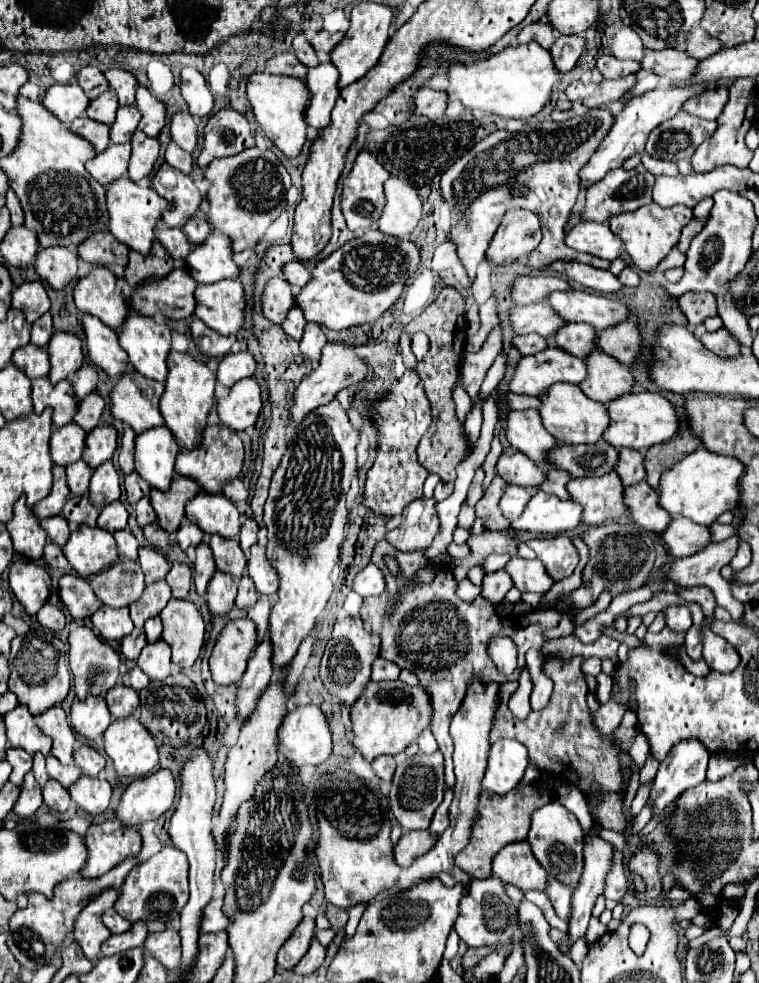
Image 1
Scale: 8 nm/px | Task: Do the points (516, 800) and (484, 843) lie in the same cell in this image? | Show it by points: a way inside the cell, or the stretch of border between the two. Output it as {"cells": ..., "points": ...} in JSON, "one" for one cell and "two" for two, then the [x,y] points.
{"cells":"one","points":[[503,822]]}

